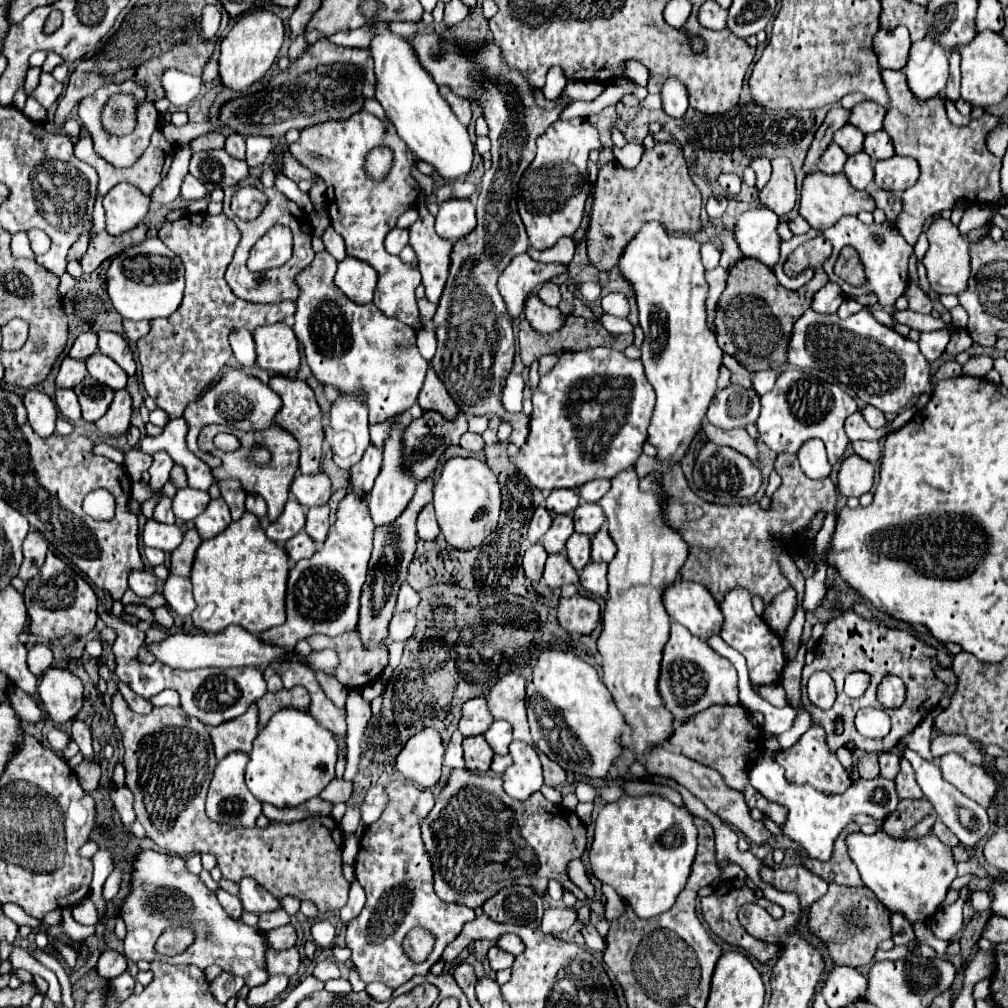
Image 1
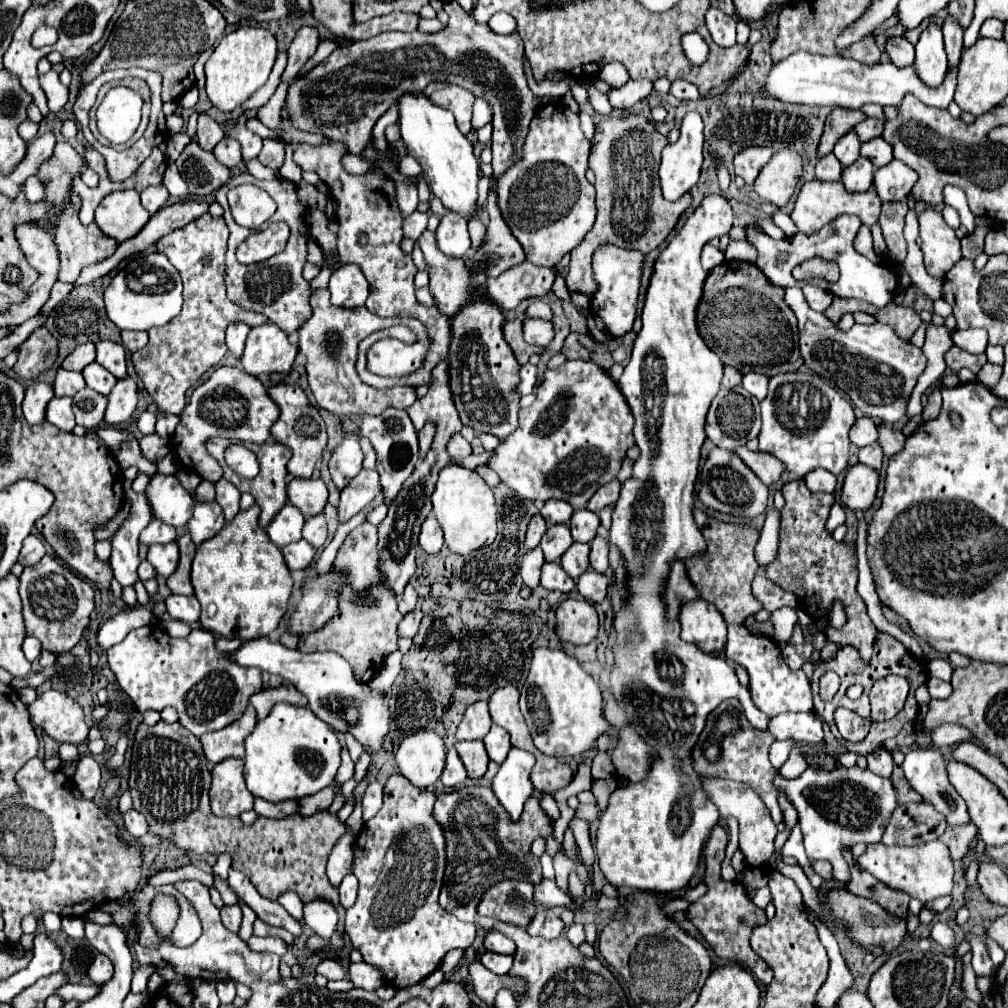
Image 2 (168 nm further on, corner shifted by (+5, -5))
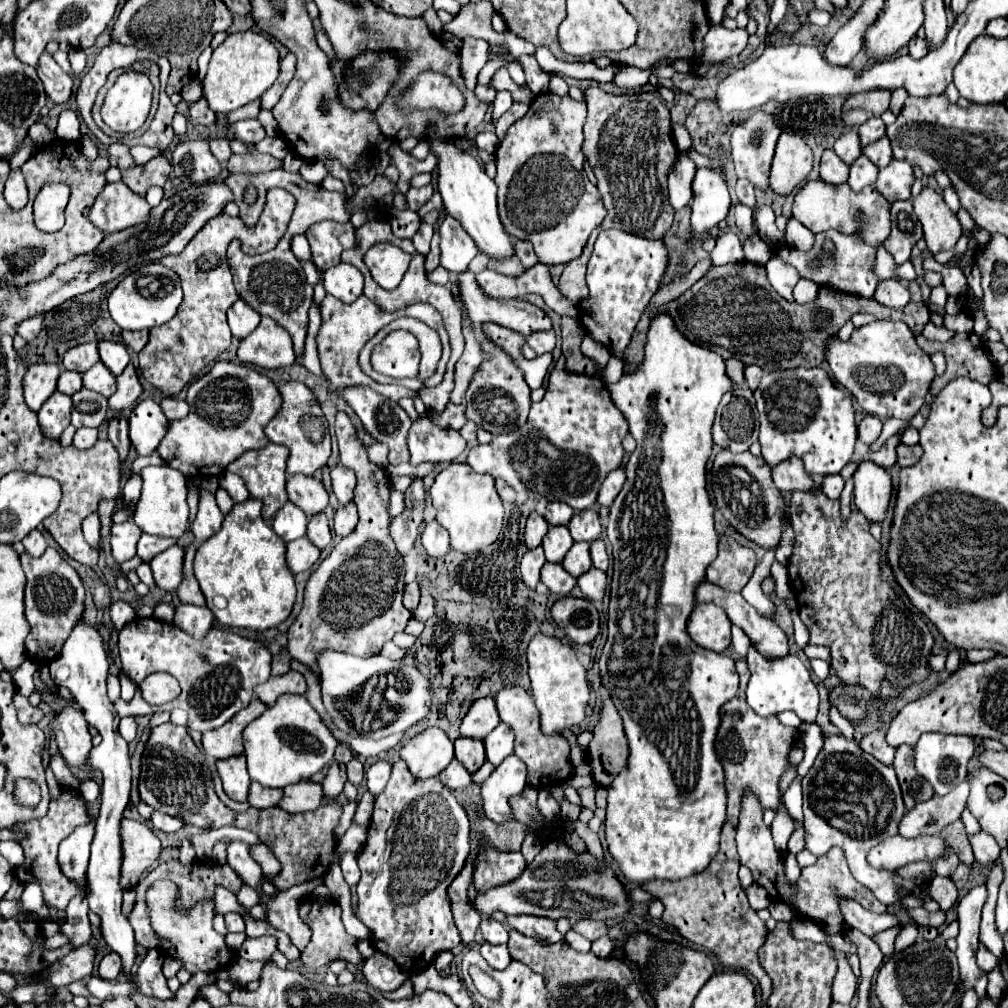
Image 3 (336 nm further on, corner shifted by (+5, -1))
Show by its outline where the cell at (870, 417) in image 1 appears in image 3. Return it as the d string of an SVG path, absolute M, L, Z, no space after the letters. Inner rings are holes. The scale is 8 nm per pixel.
M899 444L897 446L897 464L901 466L901 468L905 468L905 466L911 466L911 464L915 464L917 460L919 460L919 456L923 454L923 450L919 448L919 444L915 444L915 446L907 446L907 444Z

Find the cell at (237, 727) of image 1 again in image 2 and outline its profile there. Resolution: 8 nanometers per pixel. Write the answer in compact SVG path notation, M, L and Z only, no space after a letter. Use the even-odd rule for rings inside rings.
M249 704L245 714L235 724L229 724L227 728L223 728L219 732L203 734L199 740L203 744L203 752L205 752L207 760L211 764L217 764L225 758L243 758L245 756L243 742L253 732L255 724L257 724L257 712Z

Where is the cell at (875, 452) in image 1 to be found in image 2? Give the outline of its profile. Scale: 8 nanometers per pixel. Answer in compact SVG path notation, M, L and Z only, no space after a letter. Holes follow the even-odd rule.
M871 444L871 446L865 446L859 450L859 462L861 464L867 464L875 470L881 470L881 464L883 464L883 450L879 448L879 444Z

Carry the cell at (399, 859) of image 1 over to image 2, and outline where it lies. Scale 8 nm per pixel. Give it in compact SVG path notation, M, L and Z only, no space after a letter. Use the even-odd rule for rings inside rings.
M393 774L385 782L383 808L363 824L355 840L353 874L359 878L359 894L355 906L347 910L345 932L349 934L353 948L363 954L363 960L383 970L387 984L395 988L407 988L419 984L431 972L435 972L443 956L455 948L467 950L475 940L475 924L467 924L445 912L437 898L443 886L443 868L447 866L443 828L431 818L435 794L423 788L415 788L405 776Z

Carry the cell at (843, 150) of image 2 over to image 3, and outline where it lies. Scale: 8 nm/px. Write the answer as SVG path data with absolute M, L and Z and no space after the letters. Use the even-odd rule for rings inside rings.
M849 128L845 134L841 134L841 138L835 142L833 150L845 164L853 164L857 160L857 156L861 154L861 142L857 136L857 128Z

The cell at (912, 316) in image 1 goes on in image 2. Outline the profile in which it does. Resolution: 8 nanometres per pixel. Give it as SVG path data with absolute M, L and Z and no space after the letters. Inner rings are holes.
M977 328L977 330L955 330L953 342L961 348L967 348L971 354L981 354L987 348L987 332L981 328Z

